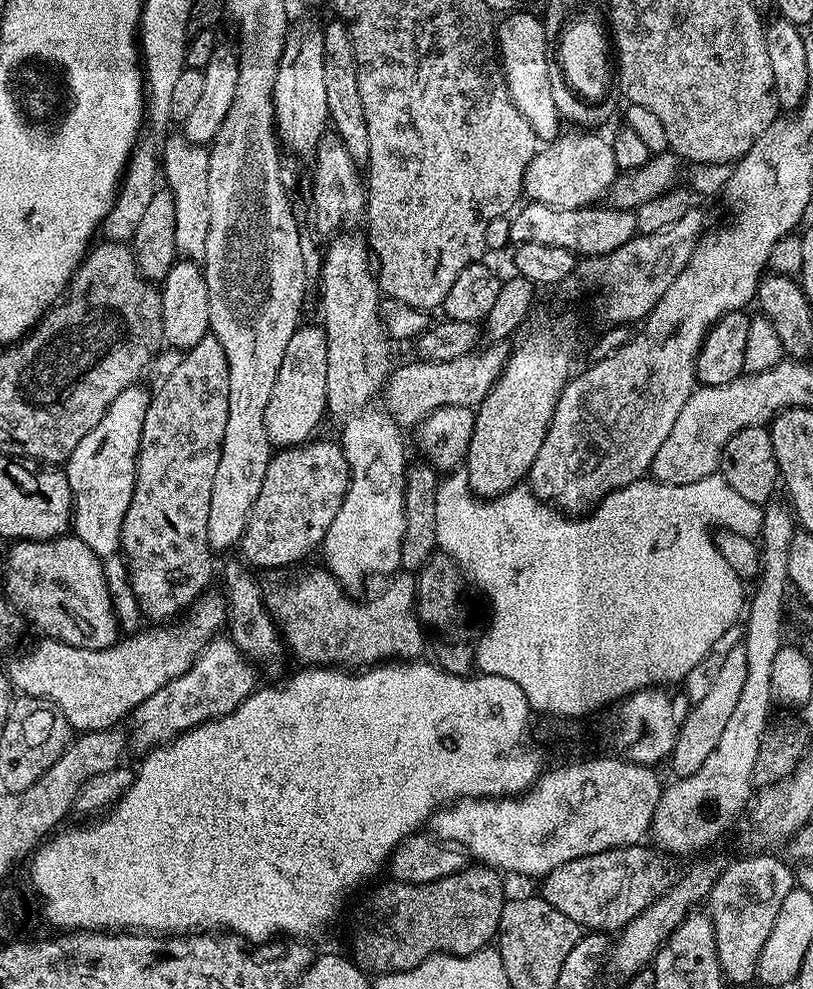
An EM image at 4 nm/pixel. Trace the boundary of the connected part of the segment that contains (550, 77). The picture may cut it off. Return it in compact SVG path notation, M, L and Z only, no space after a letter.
M509 11L496 25L496 42L504 69L504 80L508 83L514 106L518 106L518 114L530 122L537 141L551 142L556 139L559 131L557 128L562 121L558 106L554 106L554 72L550 67L550 45L544 40L546 24L537 13L536 17L532 12L518 11Z

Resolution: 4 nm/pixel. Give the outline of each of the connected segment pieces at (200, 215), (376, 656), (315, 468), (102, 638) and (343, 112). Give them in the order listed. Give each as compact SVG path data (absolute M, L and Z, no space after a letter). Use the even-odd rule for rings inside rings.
M169 134L162 149L162 180L174 194L174 242L185 260L203 261L206 234L210 234L210 158L208 148L188 141L182 134Z
M319 570L313 576L300 576L297 580L292 580L289 584L280 584L277 588L272 588L266 592L266 603L269 612L272 613L272 619L278 625L279 631L282 633L283 643L301 660L304 666L375 666L381 662L391 661L393 658L416 658L420 651L424 648L424 632L425 629L420 623L419 616L416 615L414 609L416 607L416 577L413 573L403 570L397 571L395 574L387 577L388 585L377 594L373 600L351 600L340 581L332 577L331 572L327 570Z
M313 439L295 448L292 456L282 456L278 451L268 464L268 478L262 482L262 490L258 490L258 498L252 504L248 521L244 527L244 539L238 548L243 559L253 569L284 568L287 564L296 564L312 548L312 543L323 541L324 532L334 522L334 514L344 501L348 489L348 463L339 443L328 440ZM252 544L272 544L272 548L252 548Z
M65 534L55 540L17 540L8 552L8 565L4 568L2 594L13 609L24 616L49 640L57 640L79 648L111 648L117 643L118 621L112 611L112 599L104 573L104 560L90 550L74 534Z
M332 18L328 25L323 25L322 31L323 69L329 121L335 135L339 137L347 153L350 154L351 160L358 166L364 166L369 160L369 131L366 127L361 94L358 91L356 59L348 25L339 18Z

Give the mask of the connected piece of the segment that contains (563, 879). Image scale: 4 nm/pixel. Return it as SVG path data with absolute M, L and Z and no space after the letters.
M643 843L627 844L625 848L611 848L602 854L566 862L543 877L539 895L550 906L562 910L562 914L581 929L619 933L678 879L678 871L672 865L675 863L667 855L644 847Z

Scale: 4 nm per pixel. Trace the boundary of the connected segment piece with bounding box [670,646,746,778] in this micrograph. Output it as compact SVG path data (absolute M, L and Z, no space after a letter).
M737 647L730 651L730 656L723 663L723 668L719 672L716 681L711 684L711 689L702 701L693 703L689 707L686 718L678 730L678 738L672 747L670 765L672 764L673 777L681 778L694 774L706 758L710 758L710 750L718 746L718 741L722 739L722 733L726 726L730 713L738 703L738 697L742 695L742 685L746 682L746 654L743 647Z

